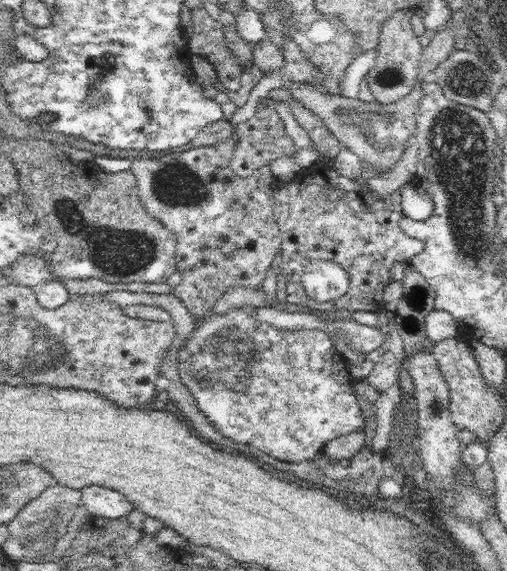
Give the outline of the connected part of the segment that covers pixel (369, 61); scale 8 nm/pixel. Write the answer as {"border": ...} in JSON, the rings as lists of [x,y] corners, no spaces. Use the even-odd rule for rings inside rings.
{"border":[[[376,48],[362,50],[348,65],[342,81],[338,83],[340,95],[349,98],[358,98],[360,93],[360,82],[367,75],[368,71],[376,65]]]}

